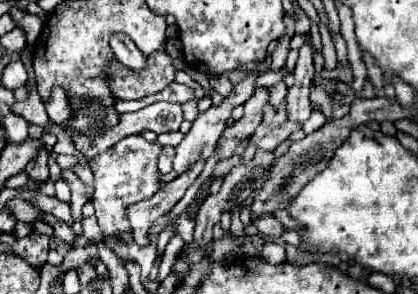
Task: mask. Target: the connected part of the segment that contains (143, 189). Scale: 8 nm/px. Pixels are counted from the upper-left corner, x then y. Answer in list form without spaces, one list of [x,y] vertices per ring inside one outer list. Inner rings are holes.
[[[135,134],[119,140],[115,146],[93,158],[91,170],[95,174],[95,192],[91,202],[95,206],[95,216],[99,220],[103,234],[131,230],[129,222],[125,222],[125,210],[129,204],[145,200],[157,192],[159,188],[157,152],[161,150],[163,146],[159,142],[147,142],[141,134]]]

